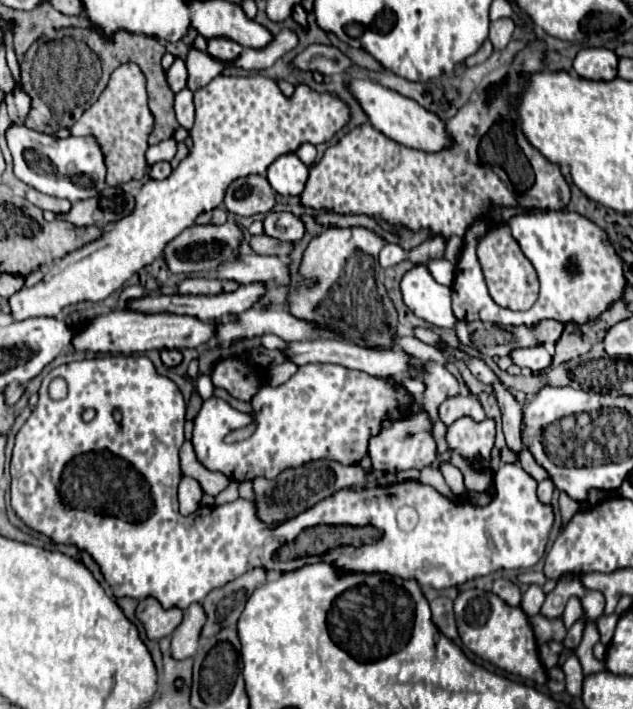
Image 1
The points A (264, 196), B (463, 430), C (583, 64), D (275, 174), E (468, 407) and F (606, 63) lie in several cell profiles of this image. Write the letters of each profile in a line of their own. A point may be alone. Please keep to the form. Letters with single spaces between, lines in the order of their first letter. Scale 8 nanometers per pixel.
A
B
C F
D
E

